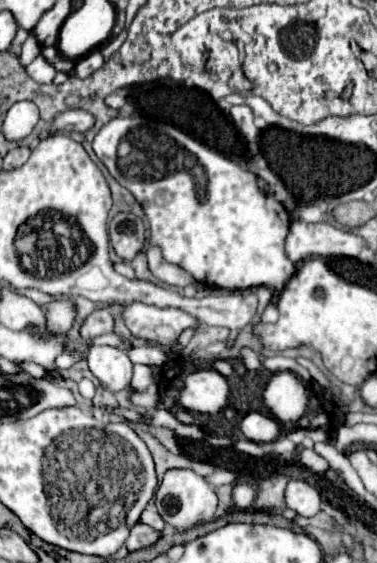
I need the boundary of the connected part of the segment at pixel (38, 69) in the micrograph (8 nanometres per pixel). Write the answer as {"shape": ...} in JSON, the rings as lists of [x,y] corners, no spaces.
{"shape":[[[36,56],[34,62],[30,66],[26,66],[26,74],[32,80],[36,80],[38,84],[50,84],[52,78],[54,78],[54,74],[56,74],[56,70],[42,56]]]}

